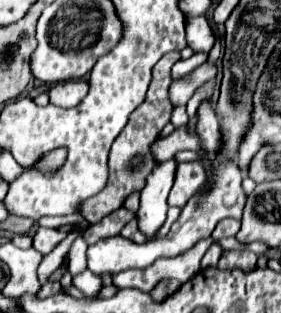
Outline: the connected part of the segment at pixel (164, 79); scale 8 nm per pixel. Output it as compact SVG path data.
M172 51L172 53L166 53L154 65L152 83L150 83L146 101L136 109L136 113L132 113L128 125L122 129L120 137L116 137L116 141L112 143L110 157L108 157L108 183L106 183L106 187L96 197L90 197L88 201L82 201L80 203L80 215L86 221L100 221L108 213L120 209L124 205L124 199L130 193L136 193L136 191L142 191L144 189L148 175L158 165L158 161L154 159L154 155L150 151L150 145L158 139L160 131L170 121L172 109L174 109L174 105L172 105L172 101L168 97L168 87L170 87L170 69L172 69L172 65L178 59L180 59L180 53L178 51Z

